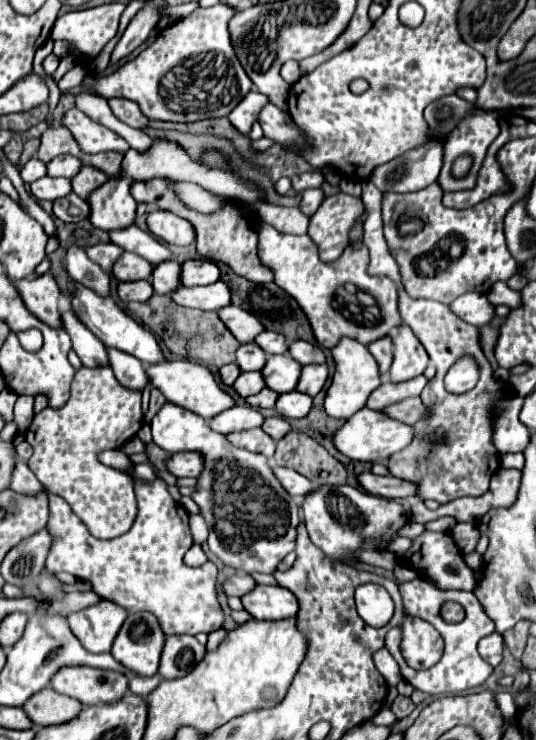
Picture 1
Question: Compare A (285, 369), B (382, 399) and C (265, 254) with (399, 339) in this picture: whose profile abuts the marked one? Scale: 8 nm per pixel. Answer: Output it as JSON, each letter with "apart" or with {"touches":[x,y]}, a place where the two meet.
{"A":"apart","B":{"touches":[403,381]},"C":{"touches":[395,328]}}

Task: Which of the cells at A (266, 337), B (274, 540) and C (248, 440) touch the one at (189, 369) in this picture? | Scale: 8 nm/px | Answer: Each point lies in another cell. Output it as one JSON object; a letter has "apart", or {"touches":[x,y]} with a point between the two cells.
{"A":"apart","B":{"touches":[187,409]},"C":"apart"}

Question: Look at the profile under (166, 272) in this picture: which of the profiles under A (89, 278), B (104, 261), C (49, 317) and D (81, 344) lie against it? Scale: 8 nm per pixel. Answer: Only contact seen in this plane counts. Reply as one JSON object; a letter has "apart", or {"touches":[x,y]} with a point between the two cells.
{"A":"apart","B":"apart","C":"apart","D":"apart"}

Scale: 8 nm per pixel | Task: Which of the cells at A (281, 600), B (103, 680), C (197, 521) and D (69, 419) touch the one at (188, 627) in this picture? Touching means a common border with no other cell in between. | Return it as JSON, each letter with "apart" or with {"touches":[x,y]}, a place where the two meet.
{"A":"apart","B":"apart","C":{"touches":[190,529]},"D":{"touches":[87,526]}}

